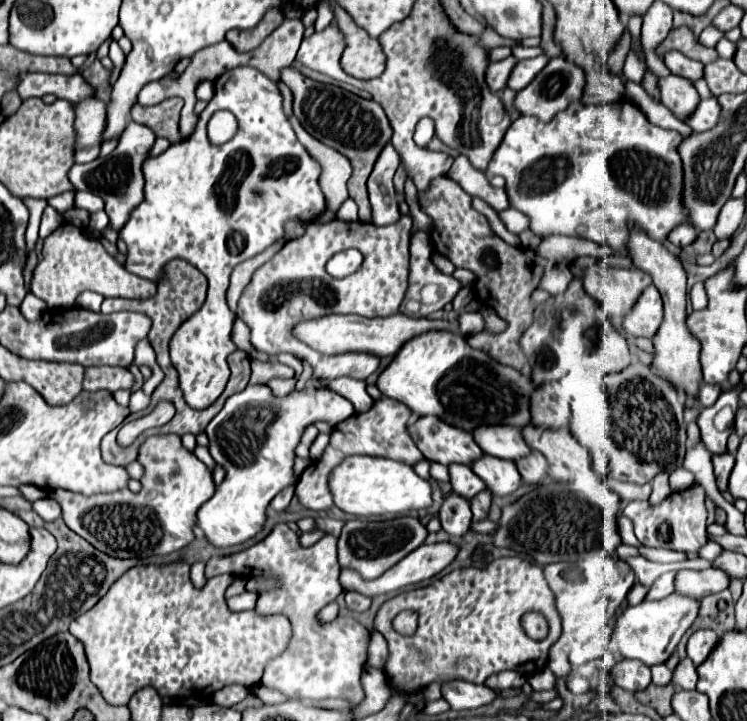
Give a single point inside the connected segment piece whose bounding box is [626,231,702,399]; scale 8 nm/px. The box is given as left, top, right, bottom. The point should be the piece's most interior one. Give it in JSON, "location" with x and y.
{"location":[676,351]}

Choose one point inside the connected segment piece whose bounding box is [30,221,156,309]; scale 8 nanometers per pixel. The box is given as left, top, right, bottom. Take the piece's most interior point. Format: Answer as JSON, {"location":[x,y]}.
{"location":[82,263]}

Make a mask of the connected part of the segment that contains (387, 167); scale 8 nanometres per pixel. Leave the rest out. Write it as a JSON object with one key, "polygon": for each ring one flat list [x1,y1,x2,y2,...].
{"polygon":[[386,145,368,181,368,195,372,203,372,223,374,225,388,225,388,223,398,221,400,217,398,199,396,199,396,191,392,185,392,177,398,165,400,165,398,153,394,151,392,145]]}

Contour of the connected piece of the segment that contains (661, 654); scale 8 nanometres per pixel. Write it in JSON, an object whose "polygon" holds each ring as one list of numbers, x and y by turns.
{"polygon":[[672,593,666,599,660,601,642,601,640,605,630,605,622,611,614,625,612,643,618,649,618,653,626,659,640,659,648,667,664,663,680,643,682,635,692,627,696,615,698,615,700,603,692,597,684,597,680,593]]}

